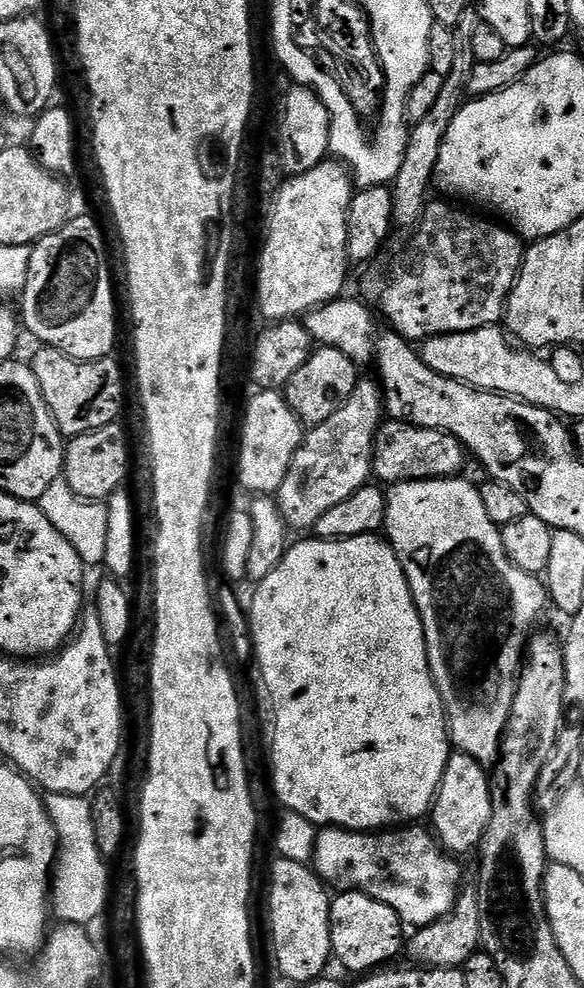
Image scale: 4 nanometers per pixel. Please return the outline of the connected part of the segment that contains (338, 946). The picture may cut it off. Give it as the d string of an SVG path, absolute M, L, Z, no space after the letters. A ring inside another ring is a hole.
M340 892L331 897L330 938L335 963L352 972L368 972L396 955L406 944L405 925L400 916L382 902L361 892Z

